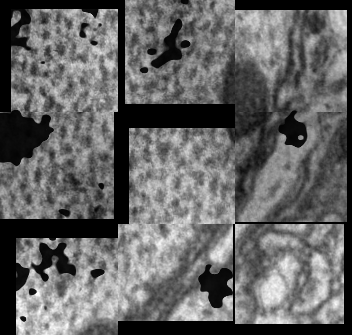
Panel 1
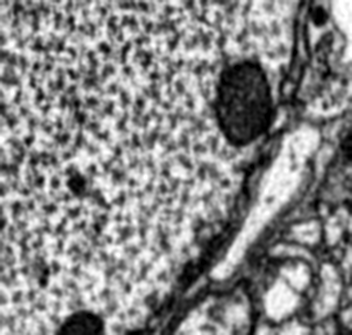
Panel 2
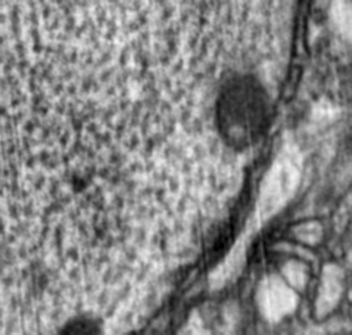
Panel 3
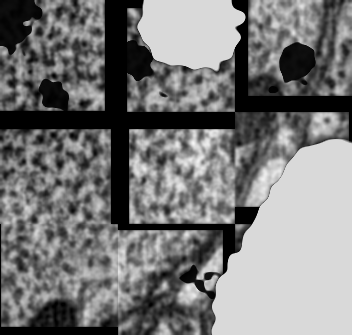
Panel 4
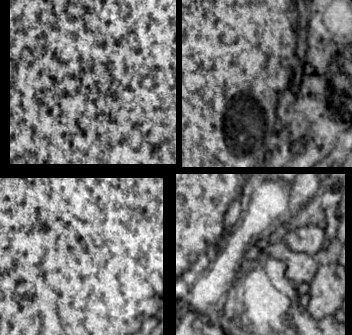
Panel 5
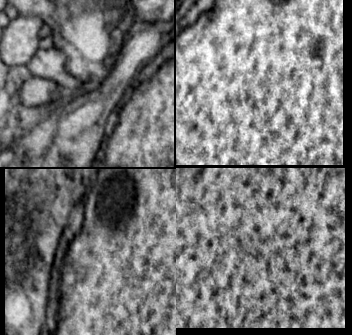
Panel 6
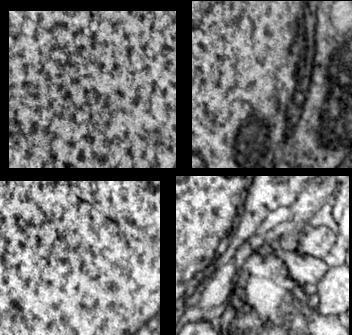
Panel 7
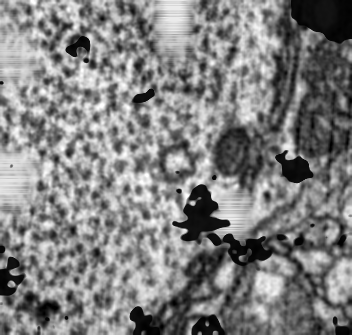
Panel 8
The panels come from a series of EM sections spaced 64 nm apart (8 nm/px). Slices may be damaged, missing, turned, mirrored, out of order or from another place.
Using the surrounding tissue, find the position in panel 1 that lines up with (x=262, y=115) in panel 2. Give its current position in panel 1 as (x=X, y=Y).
(x=257, y=113)

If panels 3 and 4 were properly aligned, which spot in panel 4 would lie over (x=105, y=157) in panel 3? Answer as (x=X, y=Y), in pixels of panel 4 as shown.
(x=100, y=165)

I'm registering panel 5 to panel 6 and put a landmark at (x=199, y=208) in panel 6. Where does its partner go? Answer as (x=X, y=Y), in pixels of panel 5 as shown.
(x=151, y=117)

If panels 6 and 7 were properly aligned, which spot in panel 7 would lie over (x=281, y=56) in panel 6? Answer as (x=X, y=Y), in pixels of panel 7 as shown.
(x=52, y=296)

